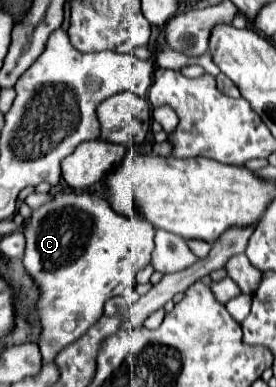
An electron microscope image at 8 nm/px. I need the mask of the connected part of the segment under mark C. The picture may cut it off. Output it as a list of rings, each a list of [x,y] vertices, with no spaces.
[[[57,193],[51,203],[45,203],[33,211],[29,227],[25,229],[27,247],[23,267],[39,289],[37,307],[43,330],[38,345],[44,363],[53,361],[61,349],[77,341],[95,321],[99,321],[107,299],[123,295],[123,291],[135,287],[137,271],[151,261],[153,233],[155,229],[149,225],[149,221],[115,213],[107,199],[99,199],[97,195],[89,193]]]

